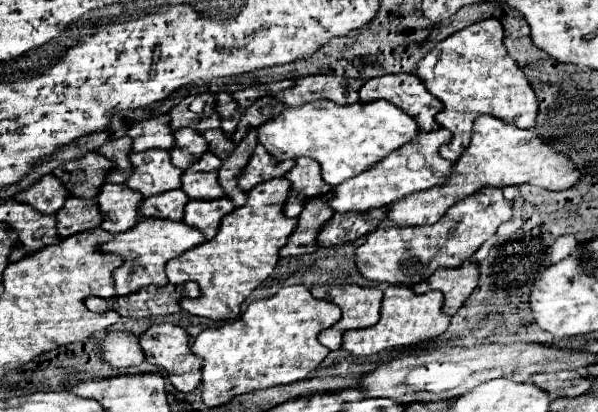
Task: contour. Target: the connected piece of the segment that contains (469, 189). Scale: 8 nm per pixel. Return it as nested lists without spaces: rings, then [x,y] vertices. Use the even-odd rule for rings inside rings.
[[[481,115],[475,119],[471,143],[463,151],[463,155],[453,163],[453,175],[449,175],[447,183],[443,183],[441,187],[429,187],[429,191],[415,191],[413,195],[407,195],[407,199],[397,199],[397,203],[389,205],[389,219],[385,219],[385,223],[397,227],[433,225],[451,205],[473,195],[485,185],[505,187],[533,183],[541,189],[561,191],[573,187],[579,181],[579,177],[581,175],[573,167],[573,163],[565,155],[547,147],[535,135],[535,131],[517,129],[515,125],[503,123],[493,115]]]

